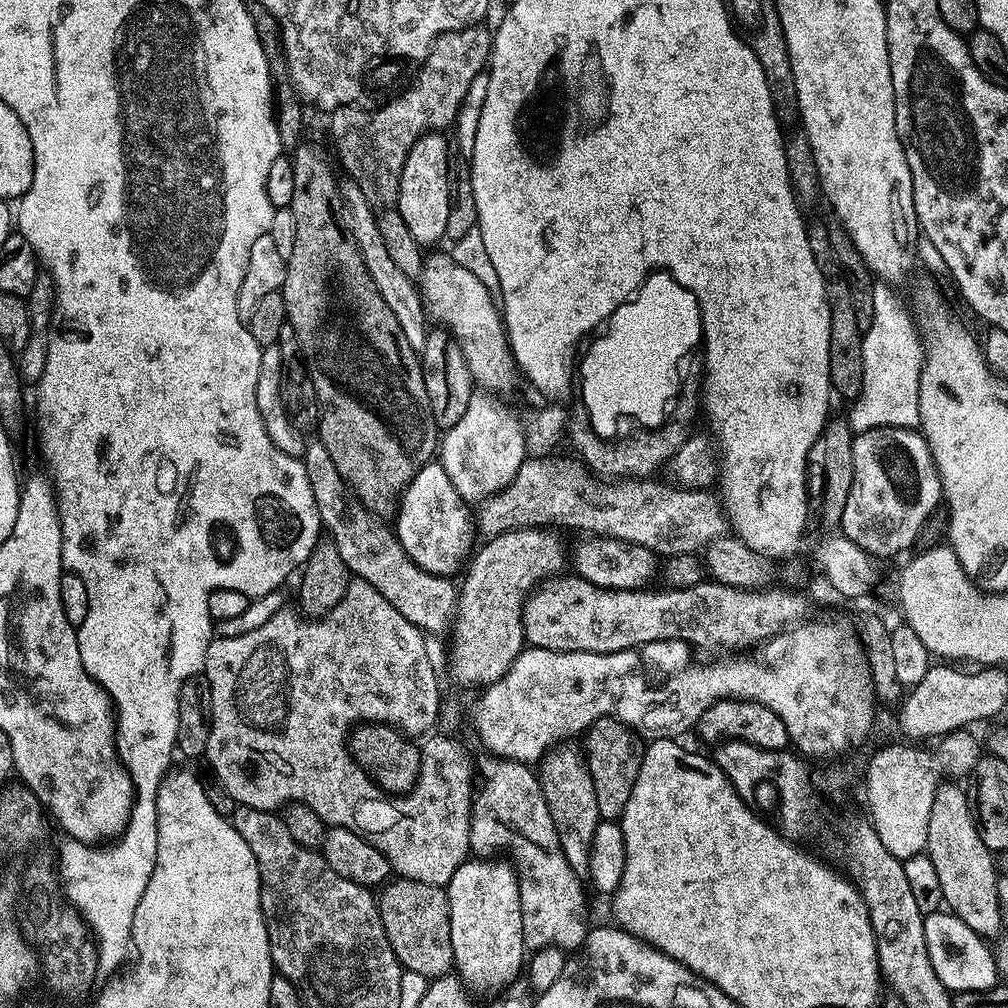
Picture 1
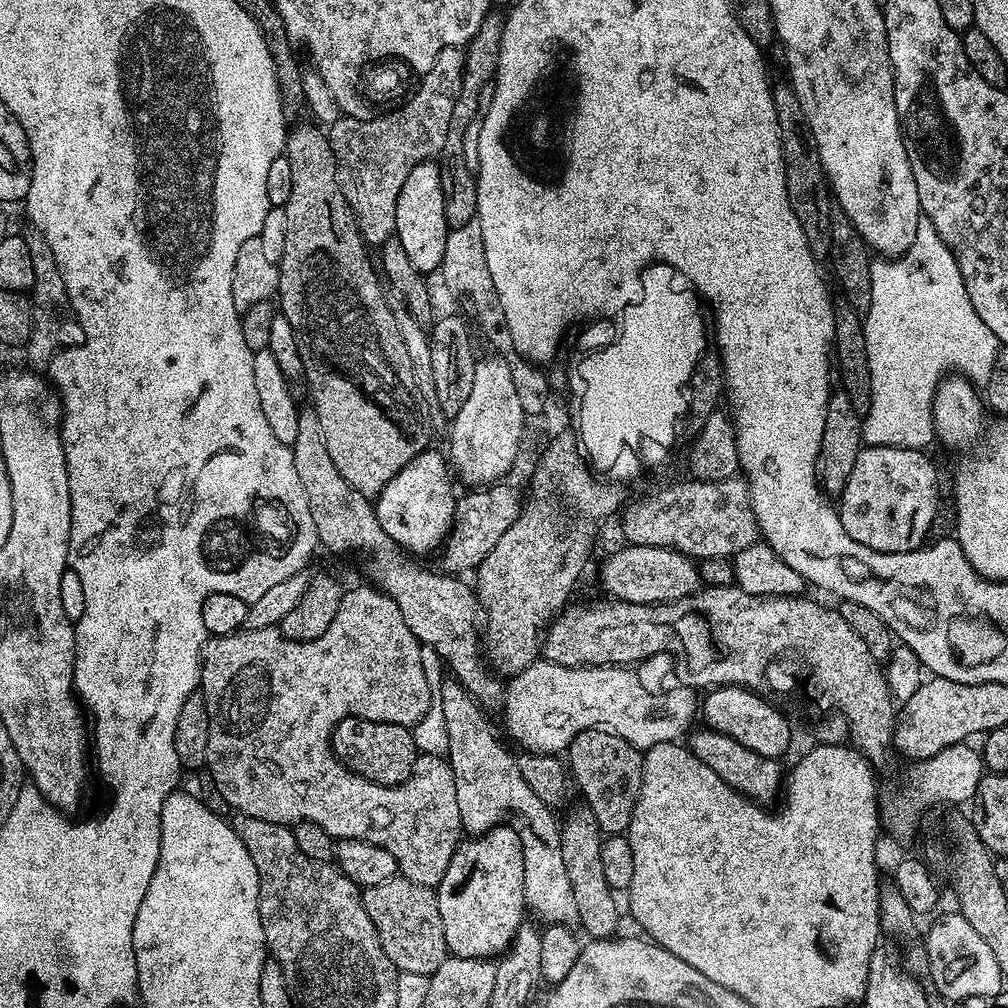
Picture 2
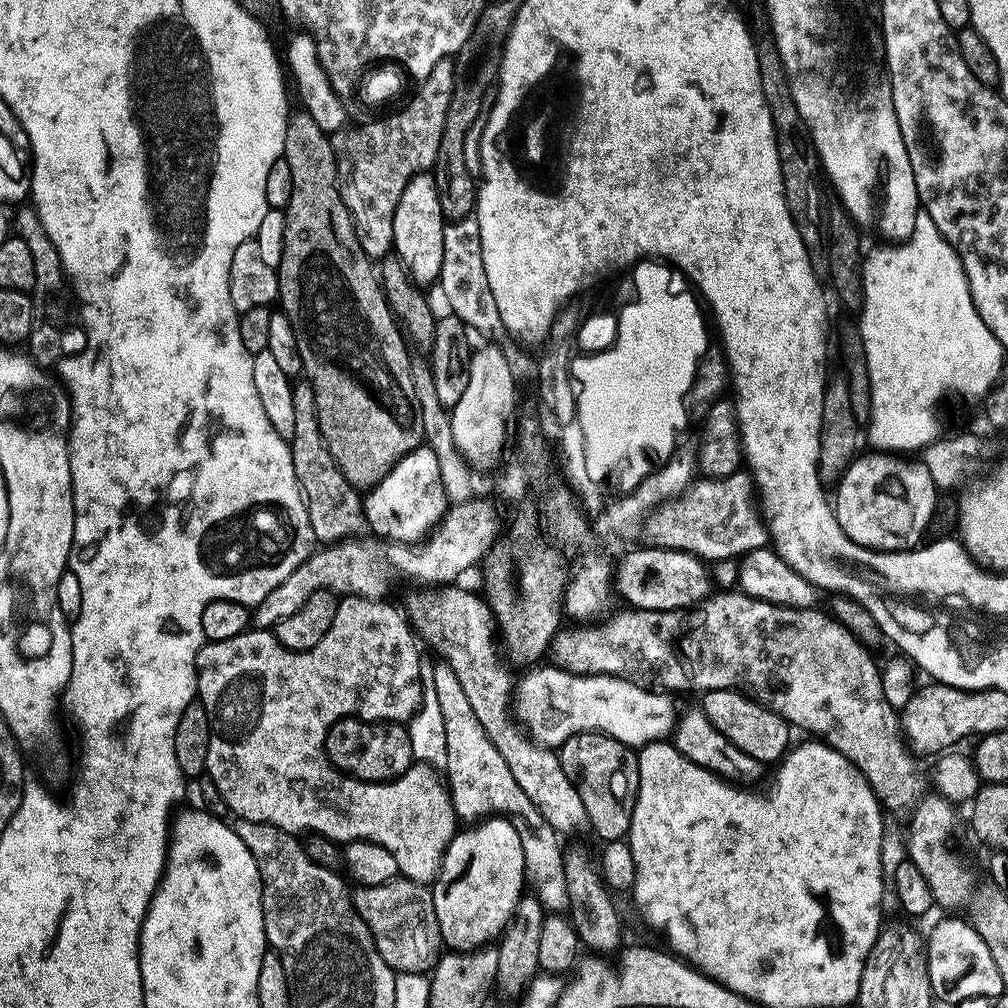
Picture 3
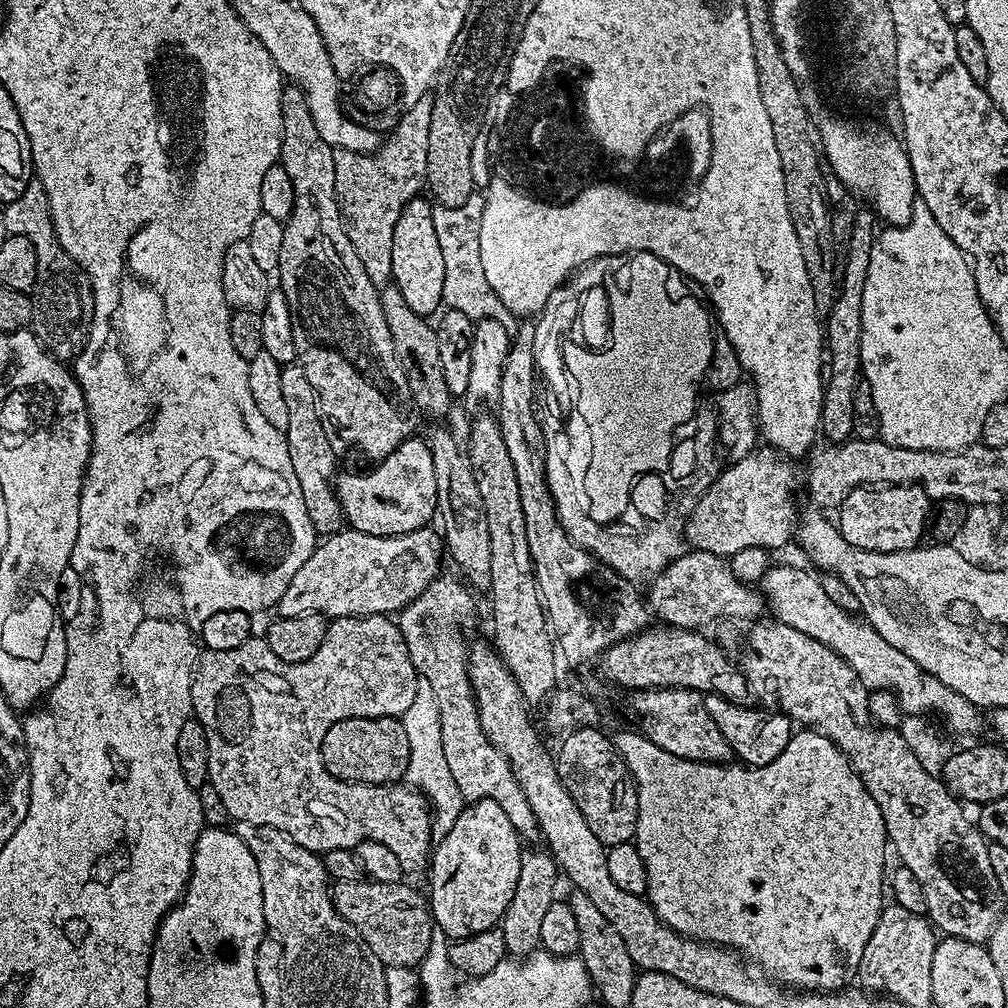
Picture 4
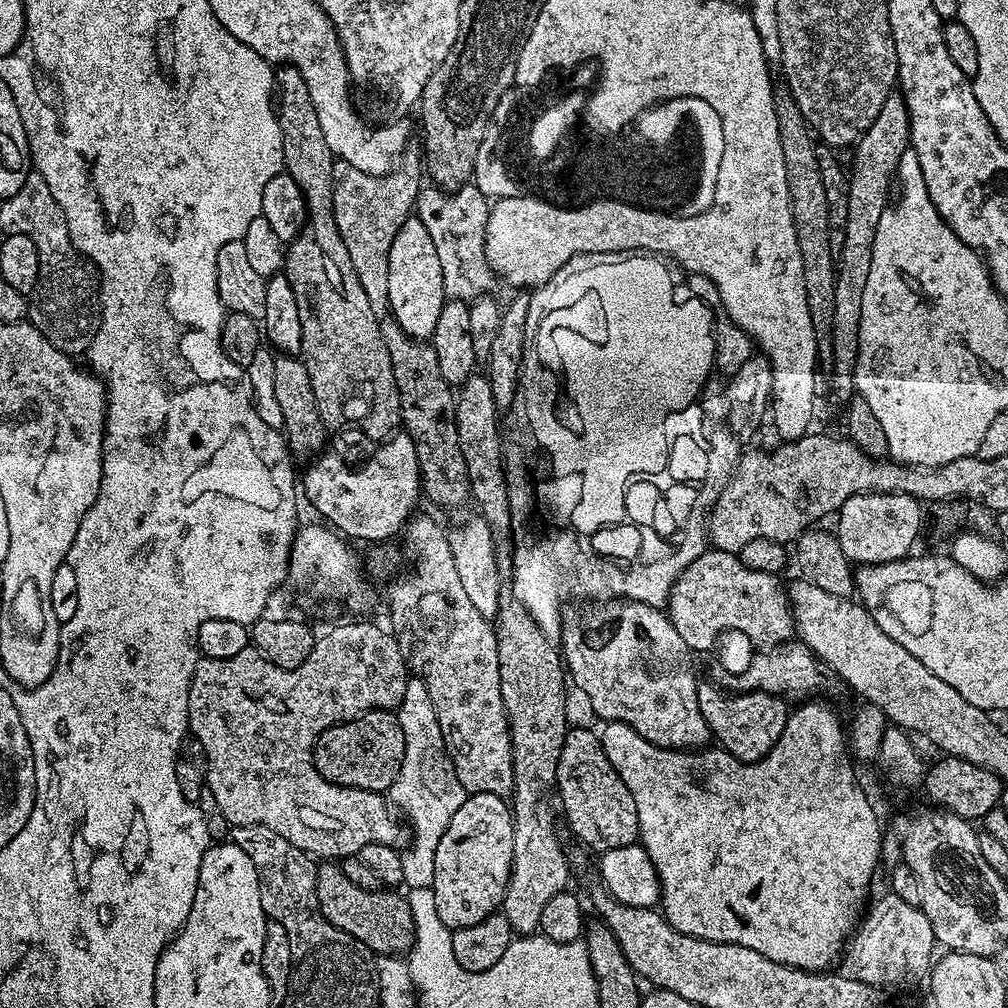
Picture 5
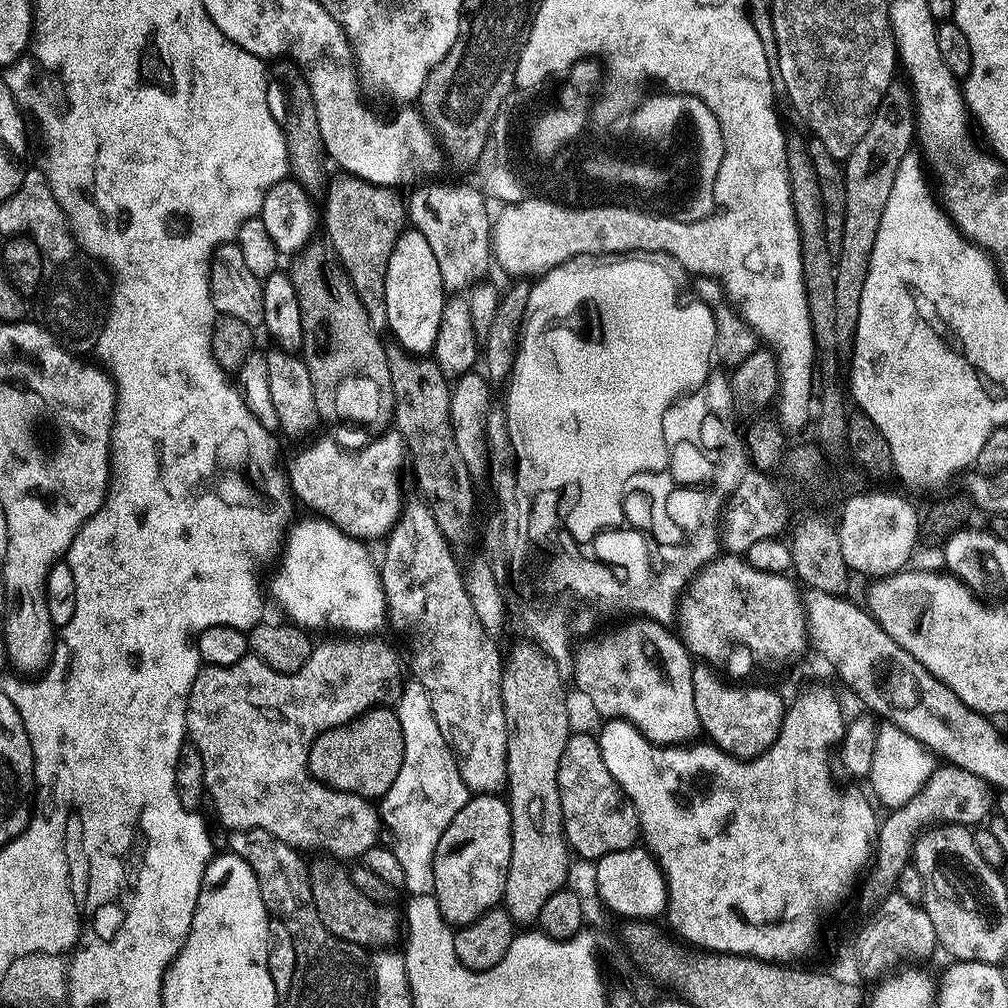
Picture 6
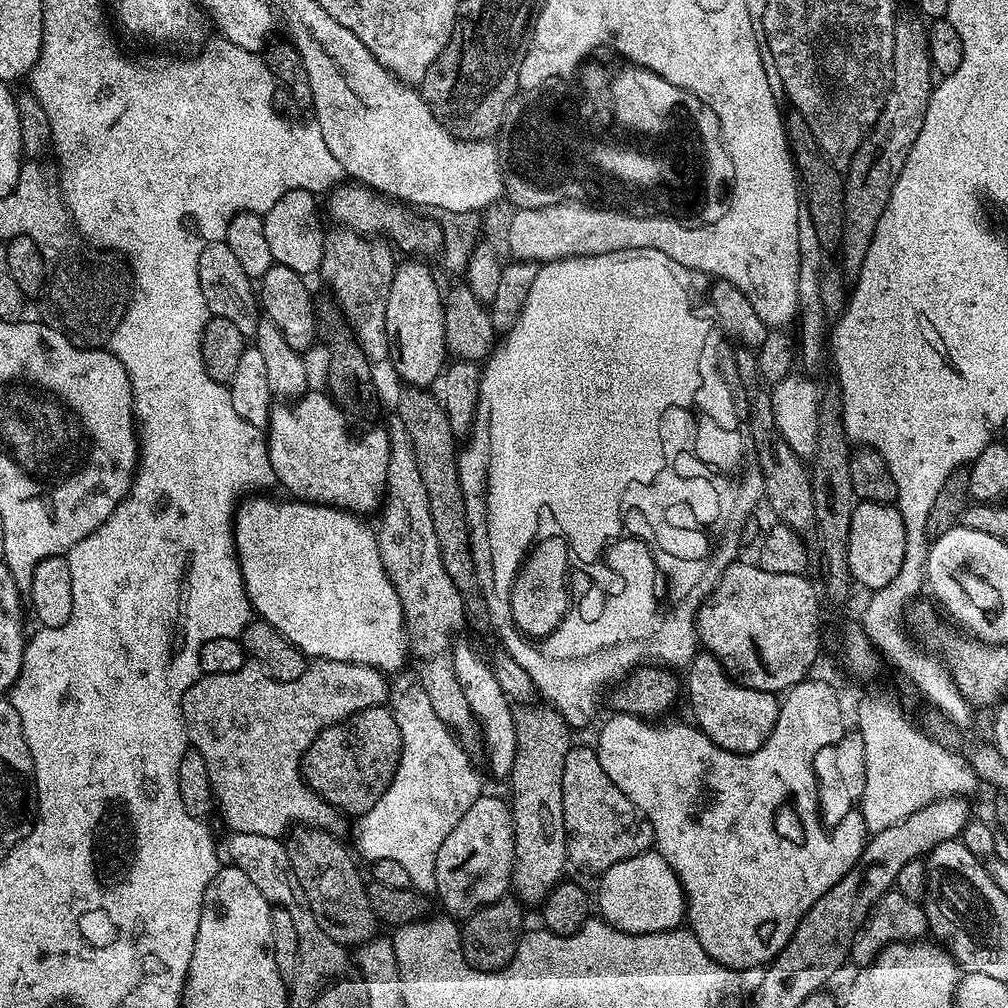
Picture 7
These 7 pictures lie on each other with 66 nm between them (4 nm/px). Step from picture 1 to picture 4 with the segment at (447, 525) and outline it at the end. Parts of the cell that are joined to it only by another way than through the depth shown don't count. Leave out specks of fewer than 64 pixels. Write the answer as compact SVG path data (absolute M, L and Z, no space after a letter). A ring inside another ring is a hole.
M413 434L397 446L387 458L379 461L369 472L348 472L337 475L334 480L336 499L344 511L344 518L349 529L365 531L366 534L382 536L400 536L418 530L429 523L437 511L434 460L431 458L429 441Z

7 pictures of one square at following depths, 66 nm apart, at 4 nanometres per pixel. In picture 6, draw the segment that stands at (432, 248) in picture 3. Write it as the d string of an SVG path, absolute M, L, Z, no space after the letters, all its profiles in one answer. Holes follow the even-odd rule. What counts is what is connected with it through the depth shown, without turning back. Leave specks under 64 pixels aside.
M401 232L390 262L386 266L386 318L387 331L397 345L413 357L420 358L431 353L436 346L438 326L442 322L442 306L446 299L441 271L430 244L422 232Z

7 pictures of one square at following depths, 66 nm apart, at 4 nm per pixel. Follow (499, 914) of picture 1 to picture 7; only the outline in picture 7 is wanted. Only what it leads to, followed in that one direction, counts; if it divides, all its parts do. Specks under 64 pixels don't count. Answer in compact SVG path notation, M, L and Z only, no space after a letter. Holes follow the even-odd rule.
M481 794L478 799L470 806L470 810L463 814L461 821L447 835L446 840L442 842L437 854L437 886L435 895L440 896L440 900L444 903L443 911L452 918L467 918L478 911L479 908L484 908L488 904L493 904L496 900L503 900L509 895L510 885L512 882L512 863L516 860L516 839L514 838L514 826L512 825L512 810L507 799L499 800L496 796L488 796Z

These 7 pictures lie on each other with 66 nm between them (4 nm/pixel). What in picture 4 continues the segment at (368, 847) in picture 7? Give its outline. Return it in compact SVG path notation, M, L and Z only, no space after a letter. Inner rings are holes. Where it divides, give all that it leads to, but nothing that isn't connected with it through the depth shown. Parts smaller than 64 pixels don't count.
M418 678L416 693L408 710L400 718L406 729L406 738L410 743L410 761L407 763L407 783L423 792L429 805L433 808L432 837L441 840L450 832L454 822L466 807L464 795L458 789L458 782L451 777L446 754L442 749L442 726L439 721L438 702L434 690L426 679Z

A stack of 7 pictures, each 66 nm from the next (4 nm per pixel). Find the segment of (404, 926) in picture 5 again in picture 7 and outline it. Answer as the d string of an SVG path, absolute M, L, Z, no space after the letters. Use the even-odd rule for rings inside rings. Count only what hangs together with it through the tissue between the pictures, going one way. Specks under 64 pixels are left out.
M296 826L286 840L290 866L298 878L308 899L308 907L318 918L318 926L345 946L367 944L377 935L376 913L368 904L365 885L360 885L360 872L346 849L340 848L339 835L325 832L322 828ZM292 836L292 837L291 837Z

